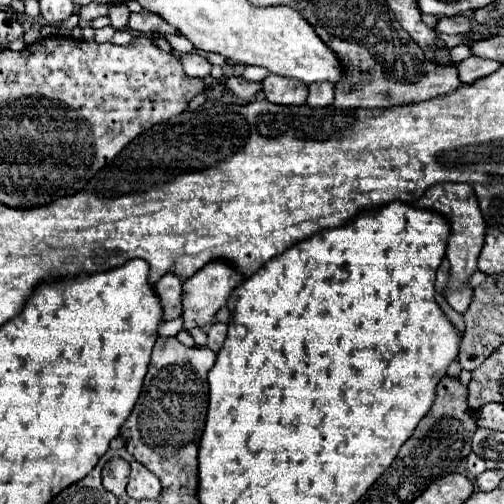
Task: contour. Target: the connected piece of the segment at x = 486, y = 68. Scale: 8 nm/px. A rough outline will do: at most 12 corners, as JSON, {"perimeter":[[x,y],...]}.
{"perimeter":[[469,56],[457,64],[463,82],[499,70],[499,60]]}

